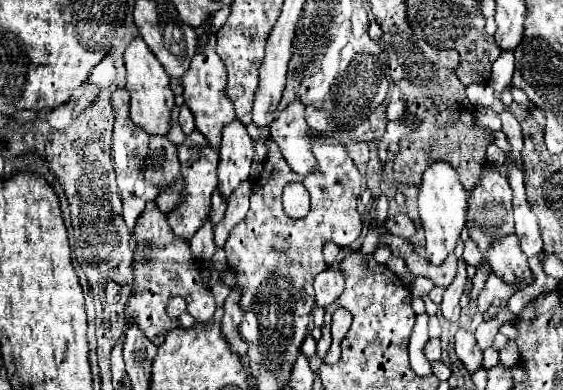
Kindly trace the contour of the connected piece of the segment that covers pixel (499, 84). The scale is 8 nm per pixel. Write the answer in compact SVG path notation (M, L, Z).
M501 53L501 57L499 57L499 59L493 63L493 71L491 71L489 85L491 85L495 91L503 93L503 89L511 85L513 67L515 67L513 55L509 55L509 53Z

